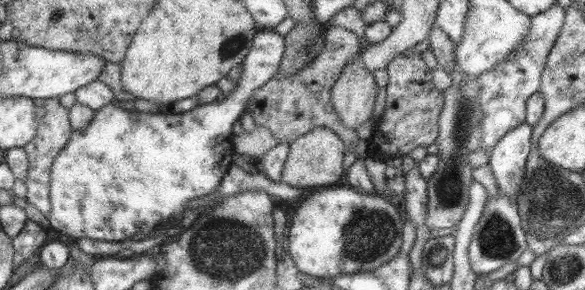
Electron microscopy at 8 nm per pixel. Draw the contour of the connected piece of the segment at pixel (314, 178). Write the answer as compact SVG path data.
M316 127L288 144L288 155L281 173L281 182L295 188L335 185L346 170L342 167L346 145L326 127Z

